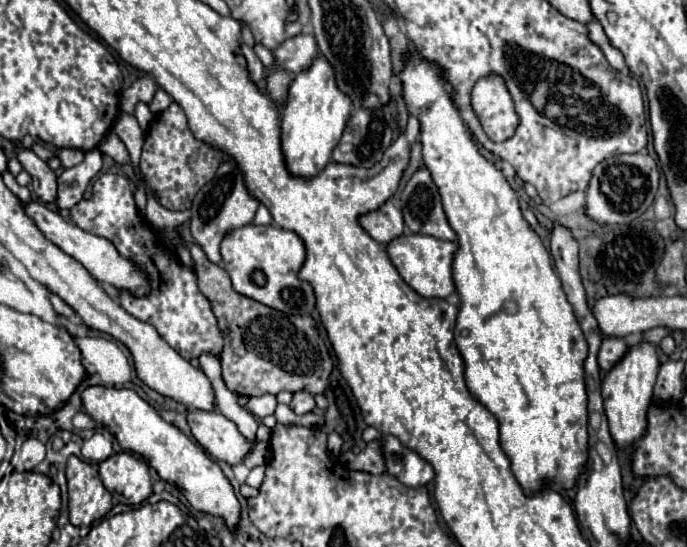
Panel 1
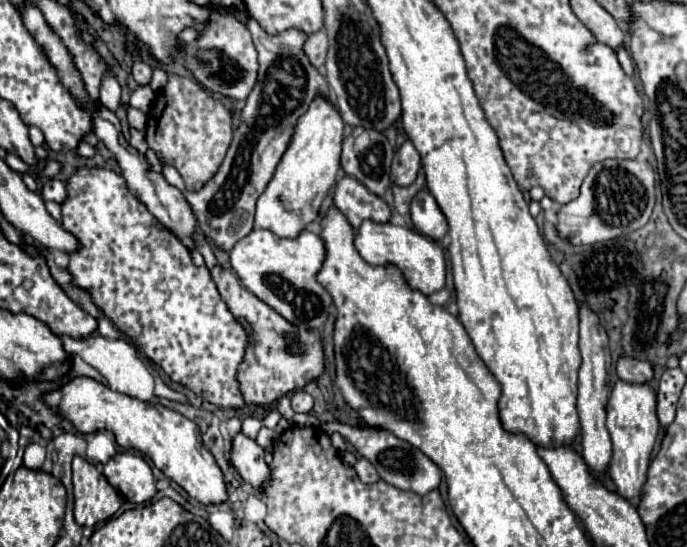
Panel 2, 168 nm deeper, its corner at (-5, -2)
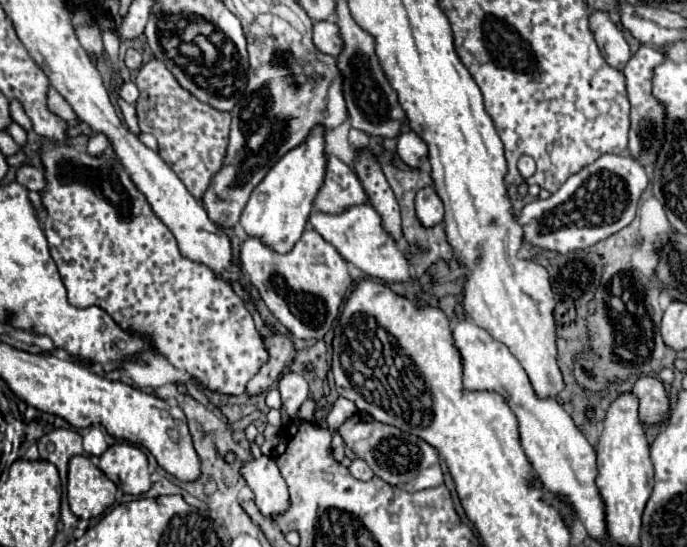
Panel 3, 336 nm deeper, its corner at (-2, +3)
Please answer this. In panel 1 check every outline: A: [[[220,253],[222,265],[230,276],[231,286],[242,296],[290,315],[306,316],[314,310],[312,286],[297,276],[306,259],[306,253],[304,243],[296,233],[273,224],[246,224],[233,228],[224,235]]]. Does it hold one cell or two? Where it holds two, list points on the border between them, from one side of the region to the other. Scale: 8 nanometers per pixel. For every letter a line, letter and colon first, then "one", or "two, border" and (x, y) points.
A: one

